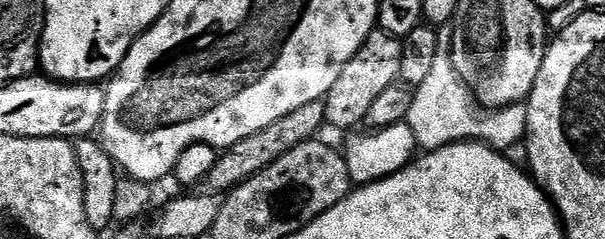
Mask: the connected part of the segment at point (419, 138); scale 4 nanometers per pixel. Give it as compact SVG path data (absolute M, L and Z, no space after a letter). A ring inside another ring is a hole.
M440 25L436 29L436 34L433 66L425 80L415 88L411 110L406 116L406 121L411 126L412 133L415 134L418 147L424 151L433 151L454 143L482 142L497 151L507 152L515 144L520 145L524 141L526 132L525 105L513 104L509 108L481 113L476 100L473 99L472 89L457 74L451 62L452 25Z

